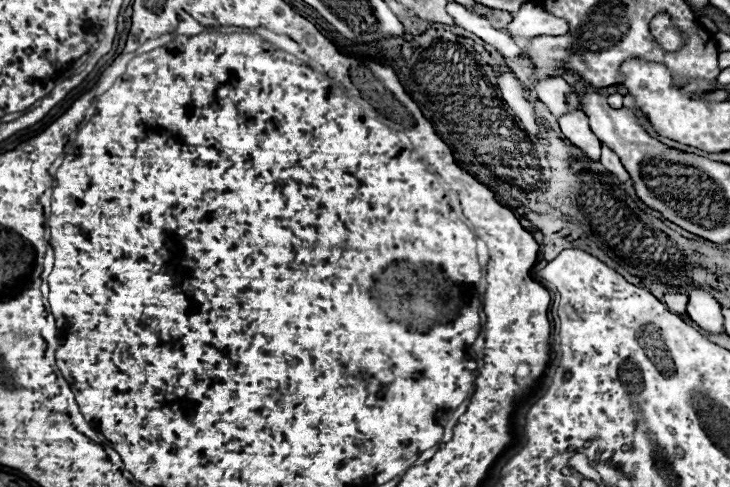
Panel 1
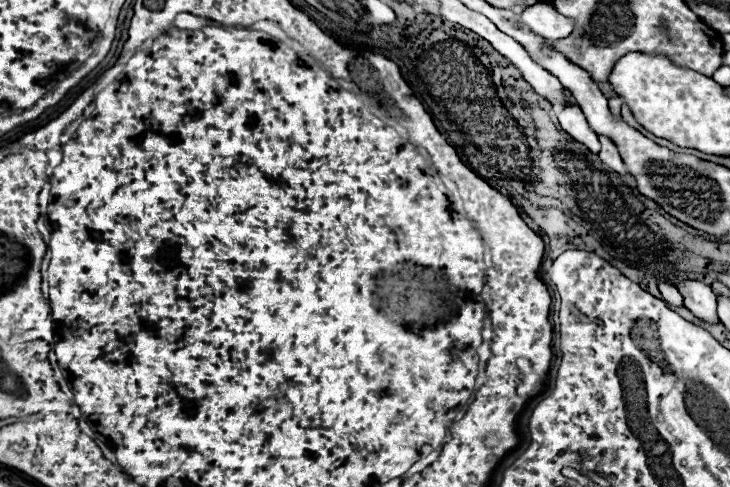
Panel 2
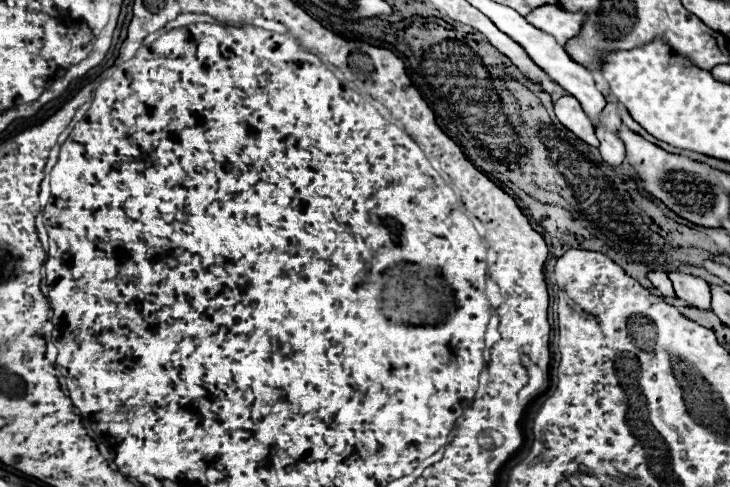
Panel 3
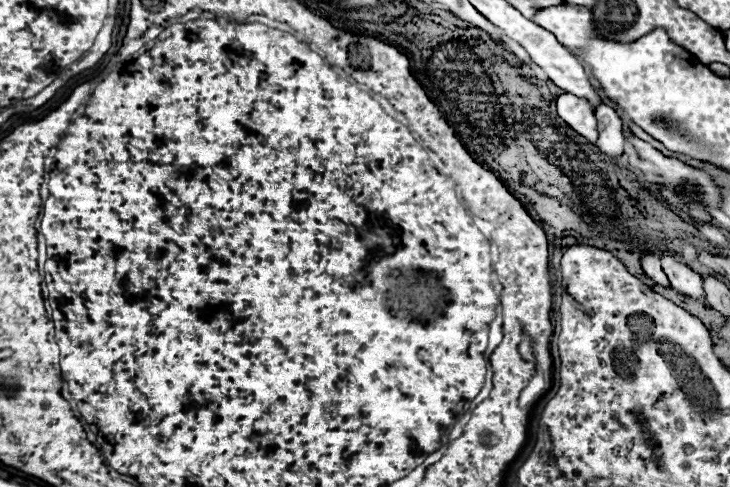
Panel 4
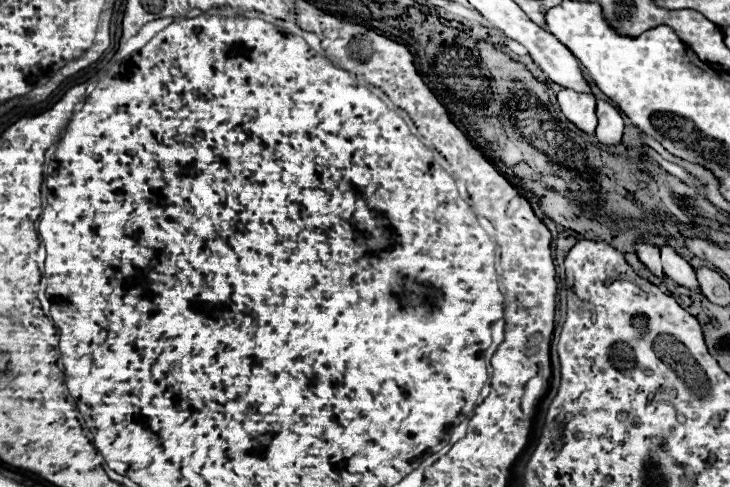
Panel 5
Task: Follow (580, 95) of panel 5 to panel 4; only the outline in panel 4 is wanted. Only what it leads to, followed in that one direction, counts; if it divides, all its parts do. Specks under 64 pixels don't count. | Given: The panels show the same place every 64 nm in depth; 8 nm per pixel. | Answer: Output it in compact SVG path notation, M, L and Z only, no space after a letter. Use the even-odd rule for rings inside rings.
M564 92L556 98L556 108L558 108L558 116L572 126L576 132L580 132L582 136L586 136L588 140L596 142L598 136L598 120L594 116L594 108L588 100L578 98L570 92Z

